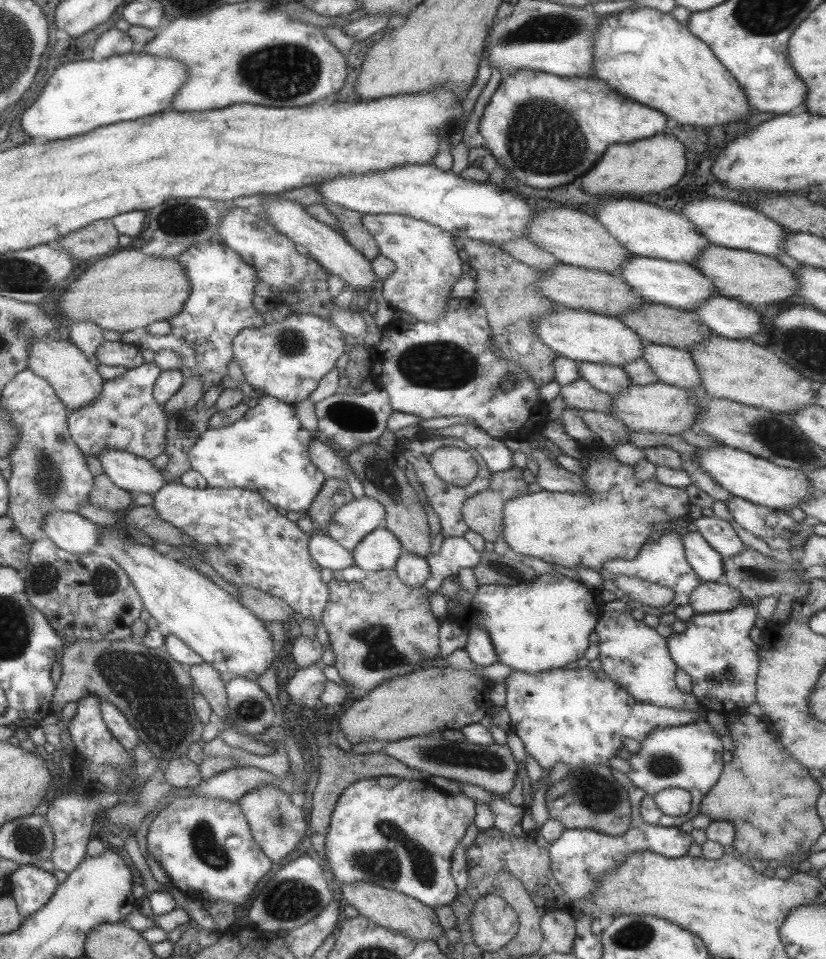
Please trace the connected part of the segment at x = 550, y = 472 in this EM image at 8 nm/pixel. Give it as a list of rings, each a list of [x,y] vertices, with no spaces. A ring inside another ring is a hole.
[[[506,438],[504,443],[512,452],[521,451],[538,464],[540,469],[536,481],[542,486],[542,489],[550,490],[550,492],[586,493],[588,484],[584,477],[562,466],[554,465],[552,458],[545,451],[532,448],[529,441]]]

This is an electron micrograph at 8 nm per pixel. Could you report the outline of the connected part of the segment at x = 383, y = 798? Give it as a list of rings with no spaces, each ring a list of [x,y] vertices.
[[[395,776],[360,778],[343,790],[336,800],[325,842],[328,865],[342,886],[366,881],[402,892],[432,908],[450,905],[458,892],[450,873],[452,852],[474,822],[477,803],[463,792],[441,791],[428,779],[408,780]]]

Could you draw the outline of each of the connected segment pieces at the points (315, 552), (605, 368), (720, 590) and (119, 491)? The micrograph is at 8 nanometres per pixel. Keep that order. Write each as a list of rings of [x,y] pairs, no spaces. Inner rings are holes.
[[[318,530],[309,538],[310,557],[321,567],[340,574],[343,569],[355,565],[350,551],[333,540],[325,531]]]
[[[580,363],[580,378],[610,395],[618,395],[620,391],[630,387],[630,383],[634,383],[624,368],[608,363]]]
[[[702,582],[690,596],[695,613],[726,612],[744,603],[741,593],[728,584]]]
[[[102,473],[95,476],[89,500],[93,505],[119,513],[132,506],[130,493],[130,491],[116,486],[106,474]]]

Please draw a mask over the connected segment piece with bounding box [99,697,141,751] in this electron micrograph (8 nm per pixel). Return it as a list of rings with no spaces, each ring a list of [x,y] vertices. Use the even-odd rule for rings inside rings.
[[[100,697],[99,700],[100,708],[102,708],[102,718],[104,718],[110,732],[127,751],[134,750],[134,747],[141,741],[137,730],[116,705],[112,704],[108,699],[104,699],[104,697]]]

